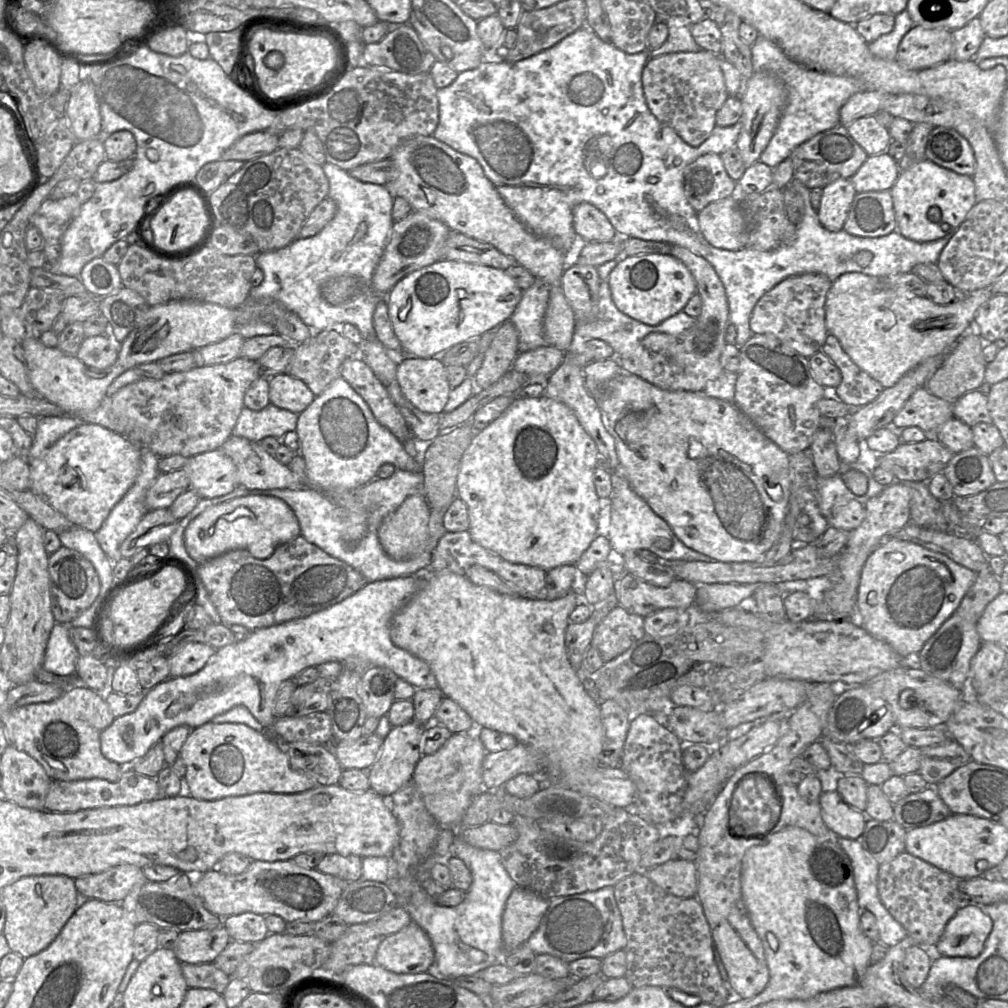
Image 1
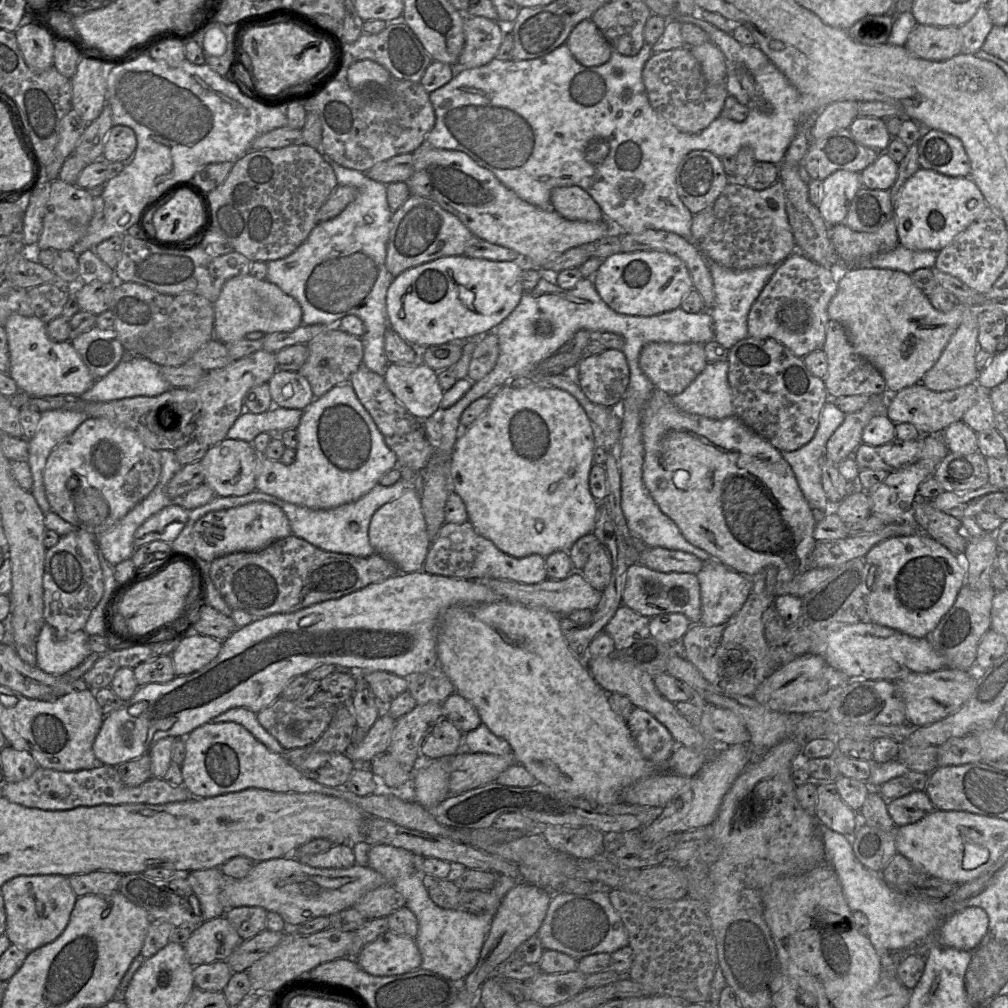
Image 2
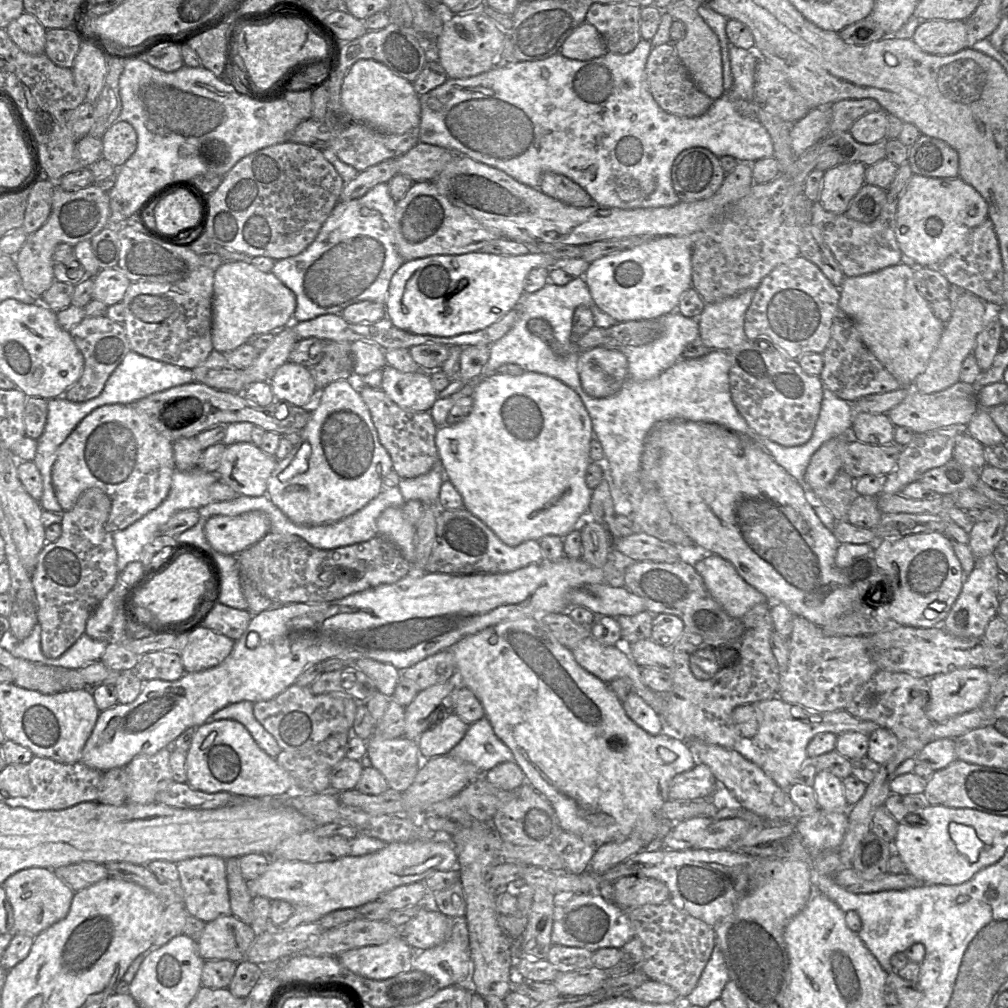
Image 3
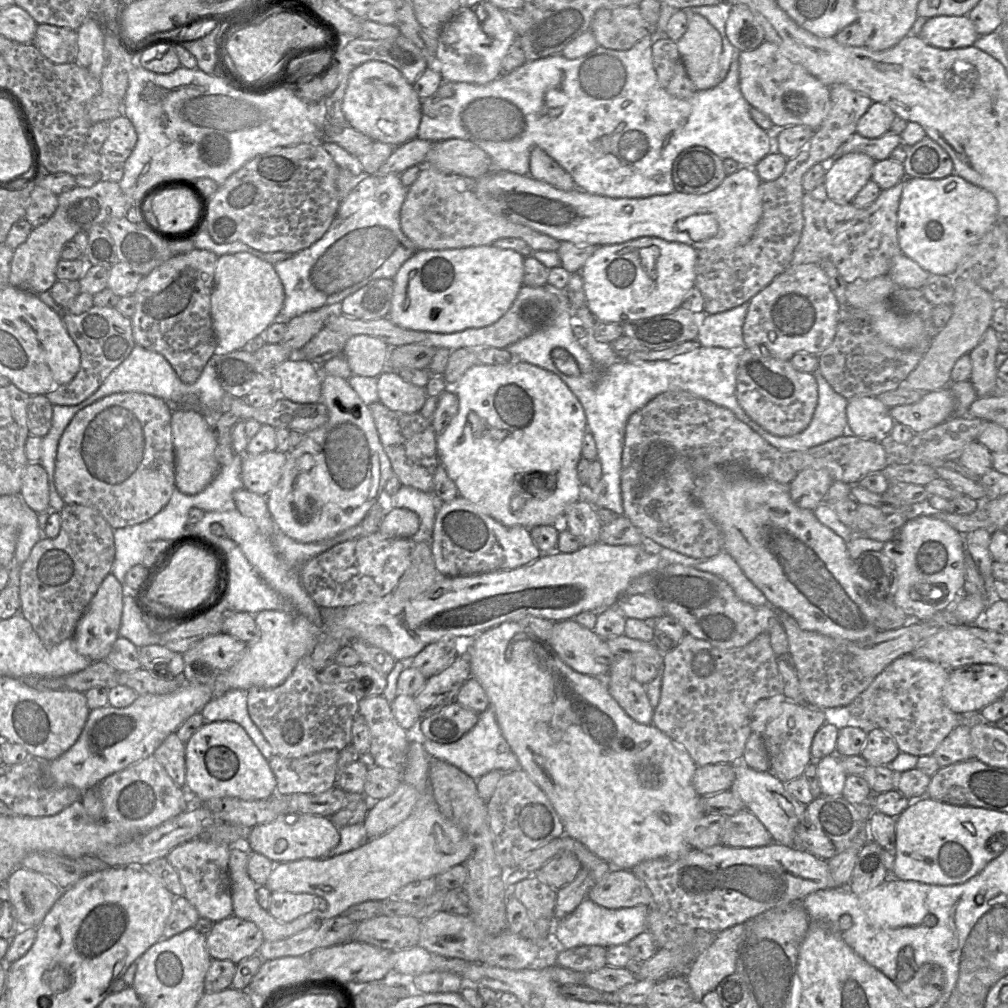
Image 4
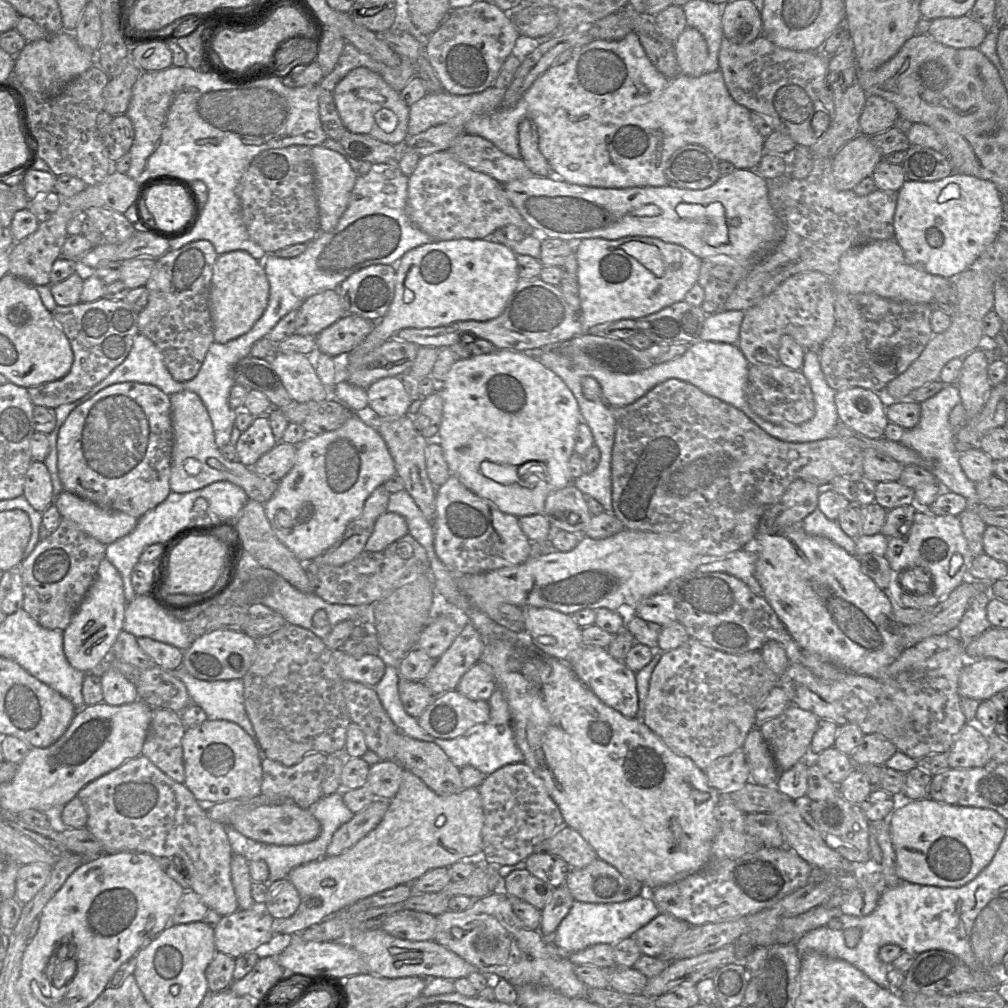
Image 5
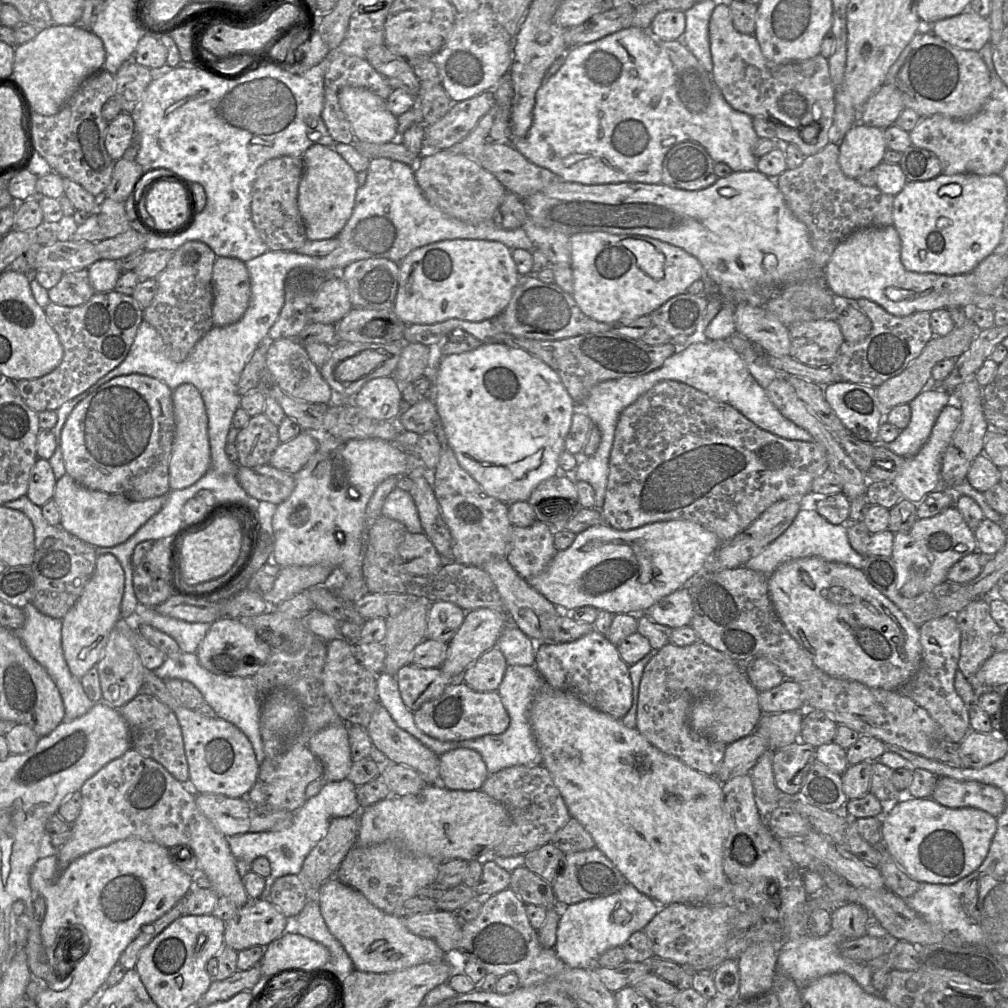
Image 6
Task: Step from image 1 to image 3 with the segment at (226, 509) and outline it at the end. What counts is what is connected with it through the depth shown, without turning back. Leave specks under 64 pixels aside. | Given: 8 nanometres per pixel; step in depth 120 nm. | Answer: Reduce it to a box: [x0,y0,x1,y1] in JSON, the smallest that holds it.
[204,511,270,555]

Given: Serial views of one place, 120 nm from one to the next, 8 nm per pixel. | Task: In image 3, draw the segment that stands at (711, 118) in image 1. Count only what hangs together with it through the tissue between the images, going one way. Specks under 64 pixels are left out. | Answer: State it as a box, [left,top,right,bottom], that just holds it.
[646,42,714,118]

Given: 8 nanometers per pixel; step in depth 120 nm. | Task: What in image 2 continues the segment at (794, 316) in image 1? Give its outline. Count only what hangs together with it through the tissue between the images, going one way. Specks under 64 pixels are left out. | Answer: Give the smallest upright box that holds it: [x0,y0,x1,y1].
[748,251,840,358]

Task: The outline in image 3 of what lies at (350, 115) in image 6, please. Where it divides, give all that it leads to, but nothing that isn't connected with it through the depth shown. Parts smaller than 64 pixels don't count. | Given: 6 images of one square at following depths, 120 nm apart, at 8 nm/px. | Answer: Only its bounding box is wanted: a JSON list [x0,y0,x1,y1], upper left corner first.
[340,59,421,134]

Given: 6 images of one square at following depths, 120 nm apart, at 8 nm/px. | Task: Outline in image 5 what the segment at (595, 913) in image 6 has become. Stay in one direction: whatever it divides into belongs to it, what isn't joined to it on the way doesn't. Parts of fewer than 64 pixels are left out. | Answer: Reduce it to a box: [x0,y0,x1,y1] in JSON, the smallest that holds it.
[553,888,660,955]

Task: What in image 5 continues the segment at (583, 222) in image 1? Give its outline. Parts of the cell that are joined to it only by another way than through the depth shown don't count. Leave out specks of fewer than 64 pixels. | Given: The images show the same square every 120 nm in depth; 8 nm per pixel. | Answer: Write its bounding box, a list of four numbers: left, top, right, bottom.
[518,118,553,177]

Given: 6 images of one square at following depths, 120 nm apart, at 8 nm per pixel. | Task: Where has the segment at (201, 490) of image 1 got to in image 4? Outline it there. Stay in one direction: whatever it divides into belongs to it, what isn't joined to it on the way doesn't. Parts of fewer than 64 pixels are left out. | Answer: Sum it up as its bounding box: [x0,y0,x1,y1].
[241,450,287,497]

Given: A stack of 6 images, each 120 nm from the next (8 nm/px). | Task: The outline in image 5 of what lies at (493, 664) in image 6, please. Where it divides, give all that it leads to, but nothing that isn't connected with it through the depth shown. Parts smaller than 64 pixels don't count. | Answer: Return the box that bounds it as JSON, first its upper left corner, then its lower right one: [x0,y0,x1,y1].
[456,661,496,701]

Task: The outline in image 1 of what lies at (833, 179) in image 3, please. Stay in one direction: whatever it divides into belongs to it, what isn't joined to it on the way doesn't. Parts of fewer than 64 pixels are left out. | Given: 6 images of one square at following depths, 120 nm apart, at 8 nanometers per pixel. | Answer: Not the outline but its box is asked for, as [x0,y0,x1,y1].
[817,178,856,232]

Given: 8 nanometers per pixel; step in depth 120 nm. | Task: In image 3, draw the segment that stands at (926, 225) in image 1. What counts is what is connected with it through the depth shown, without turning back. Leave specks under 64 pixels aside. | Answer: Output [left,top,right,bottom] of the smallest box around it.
[896,175,987,267]

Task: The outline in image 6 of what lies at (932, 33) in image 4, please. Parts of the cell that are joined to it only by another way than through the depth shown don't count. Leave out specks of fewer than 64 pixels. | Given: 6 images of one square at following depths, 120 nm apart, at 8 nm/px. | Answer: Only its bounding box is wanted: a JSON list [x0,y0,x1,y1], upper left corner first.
[932,8,990,51]

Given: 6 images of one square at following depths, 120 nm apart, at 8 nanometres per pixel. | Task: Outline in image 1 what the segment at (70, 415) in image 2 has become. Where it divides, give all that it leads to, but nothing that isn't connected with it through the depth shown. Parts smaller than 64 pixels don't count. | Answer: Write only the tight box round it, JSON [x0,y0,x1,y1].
[29,416,81,461]

